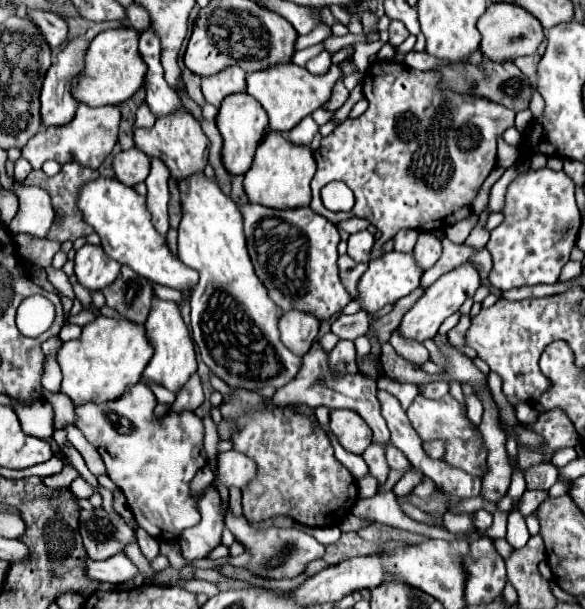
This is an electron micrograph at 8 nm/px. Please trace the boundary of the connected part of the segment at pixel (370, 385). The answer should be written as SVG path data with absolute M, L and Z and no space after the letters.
M318 343L312 345L312 349L304 355L304 363L302 363L302 369L300 373L296 375L298 379L294 379L292 383L288 383L286 387L278 389L274 393L274 397L268 401L268 405L262 405L262 409L270 409L270 407L284 407L288 403L306 403L310 405L312 409L320 407L320 405L326 405L330 409L352 409L356 411L358 415L362 415L362 419L370 425L370 429L374 431L374 443L382 445L384 447L384 455L386 455L386 461L388 461L388 467L394 469L394 471L400 471L400 473L406 473L410 471L410 461L406 459L406 455L392 445L390 441L390 431L386 427L386 421L382 417L382 411L380 411L380 401L376 397L378 393L378 387L376 387L376 381L366 377L366 375L346 375L346 377L340 377L340 379L334 379L328 371L328 363L326 363L326 353L320 349Z

